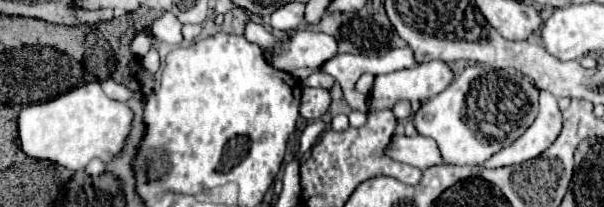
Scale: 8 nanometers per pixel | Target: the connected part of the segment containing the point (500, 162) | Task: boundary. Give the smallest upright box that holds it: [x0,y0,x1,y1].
[482,91,562,169]

